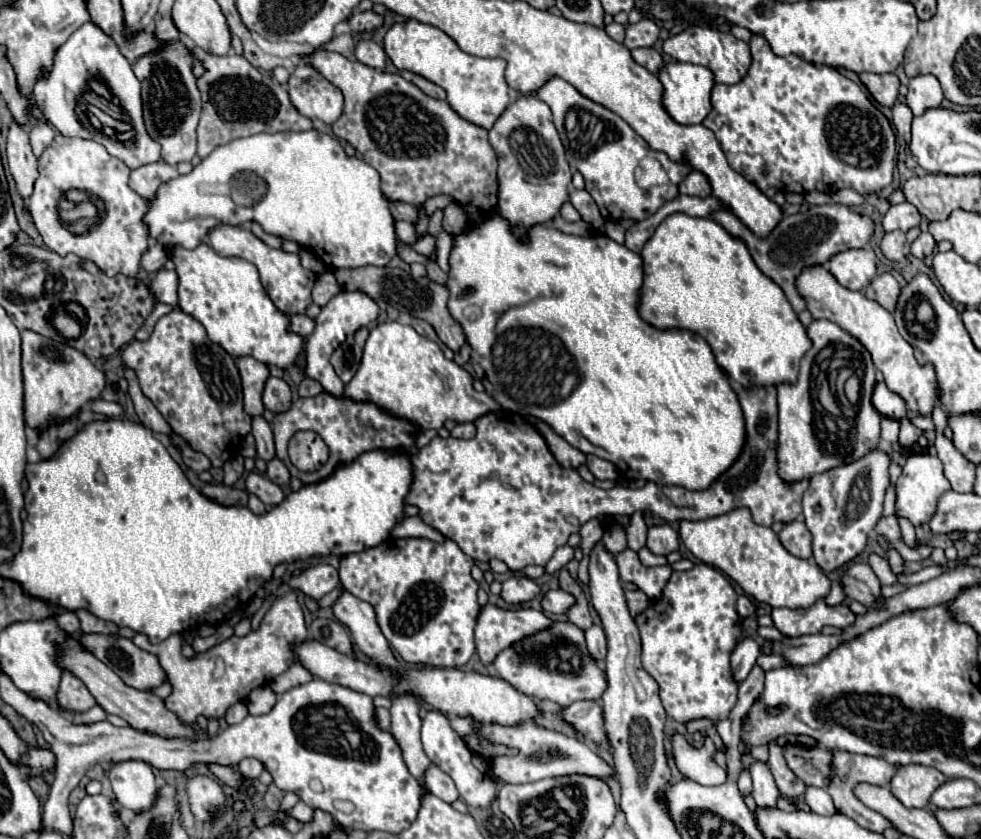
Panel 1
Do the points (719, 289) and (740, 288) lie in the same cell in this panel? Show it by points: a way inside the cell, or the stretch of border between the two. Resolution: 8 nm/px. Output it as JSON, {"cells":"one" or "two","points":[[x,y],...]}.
{"cells":"one","points":[[729,289]]}

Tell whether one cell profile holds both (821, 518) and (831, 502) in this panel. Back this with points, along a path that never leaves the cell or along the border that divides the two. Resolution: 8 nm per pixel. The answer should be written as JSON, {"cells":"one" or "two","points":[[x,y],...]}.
{"cells":"one","points":[[828,511]]}

